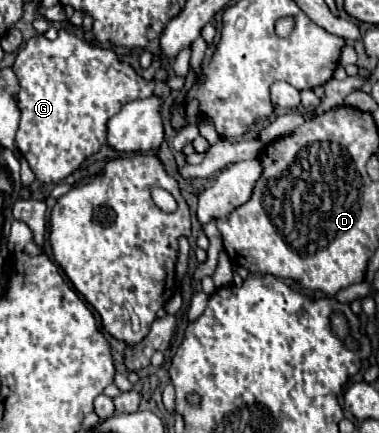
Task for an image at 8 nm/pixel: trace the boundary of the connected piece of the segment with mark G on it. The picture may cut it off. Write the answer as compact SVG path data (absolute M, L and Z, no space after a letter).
M60 29L58 31L58 37L54 41L48 41L44 35L38 35L38 37L32 37L28 39L28 63L24 63L24 79L18 79L18 93L16 93L16 103L18 103L18 109L20 109L20 127L16 131L16 147L18 151L24 155L24 159L30 163L30 169L34 171L36 179L42 181L42 183L60 183L62 179L66 179L70 173L74 173L82 161L90 155L96 155L100 151L100 147L106 143L106 135L108 135L108 121L110 117L114 117L124 103L130 103L134 99L142 99L142 97L150 97L154 93L154 87L156 87L156 79L144 79L142 75L136 73L136 69L130 65L130 63L124 63L120 61L120 57L110 49L110 47L100 47L98 43L94 41L86 41L82 37L76 37L74 33L70 33L68 29Z

